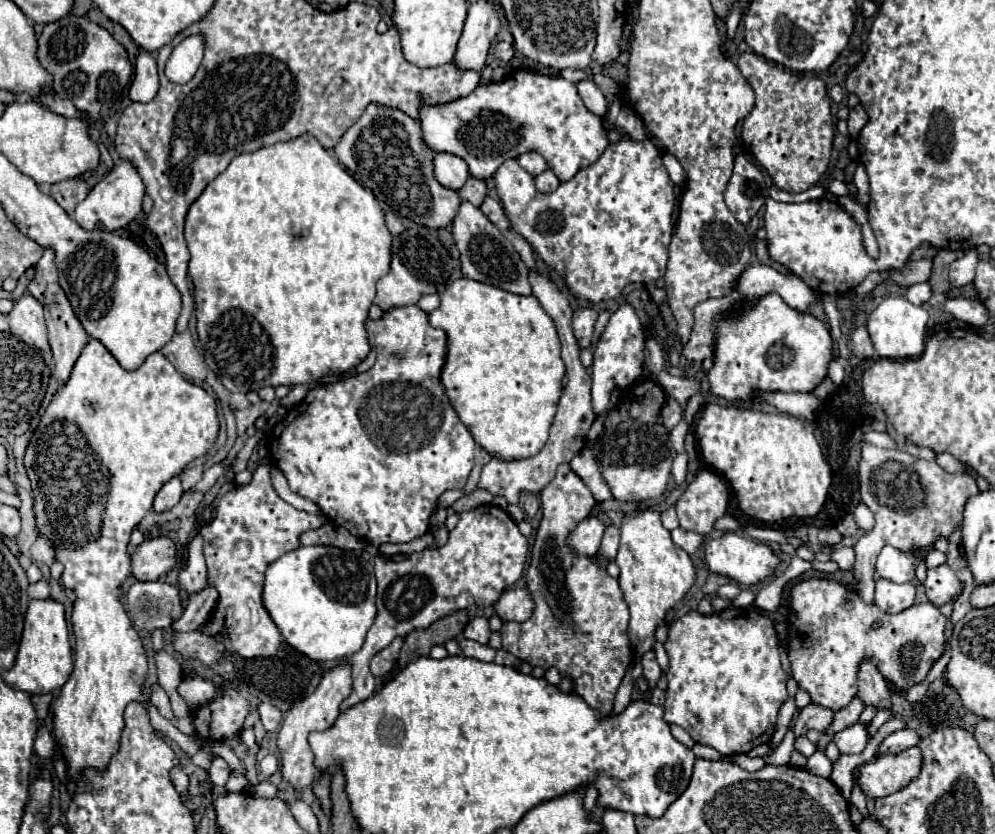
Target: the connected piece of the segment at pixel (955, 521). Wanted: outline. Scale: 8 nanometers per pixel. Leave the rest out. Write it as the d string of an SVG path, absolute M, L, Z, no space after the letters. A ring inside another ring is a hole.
M863 443L861 463L859 463L859 481L861 481L861 501L875 513L875 527L865 533L855 543L857 563L853 575L857 579L857 593L865 603L873 603L875 595L875 561L881 547L892 545L903 551L912 552L921 547L933 545L937 535L949 537L949 533L961 525L965 501L979 491L975 479L969 473L947 473L935 461L915 459L909 453L883 449L877 445ZM885 463L899 463L903 467L883 467Z

